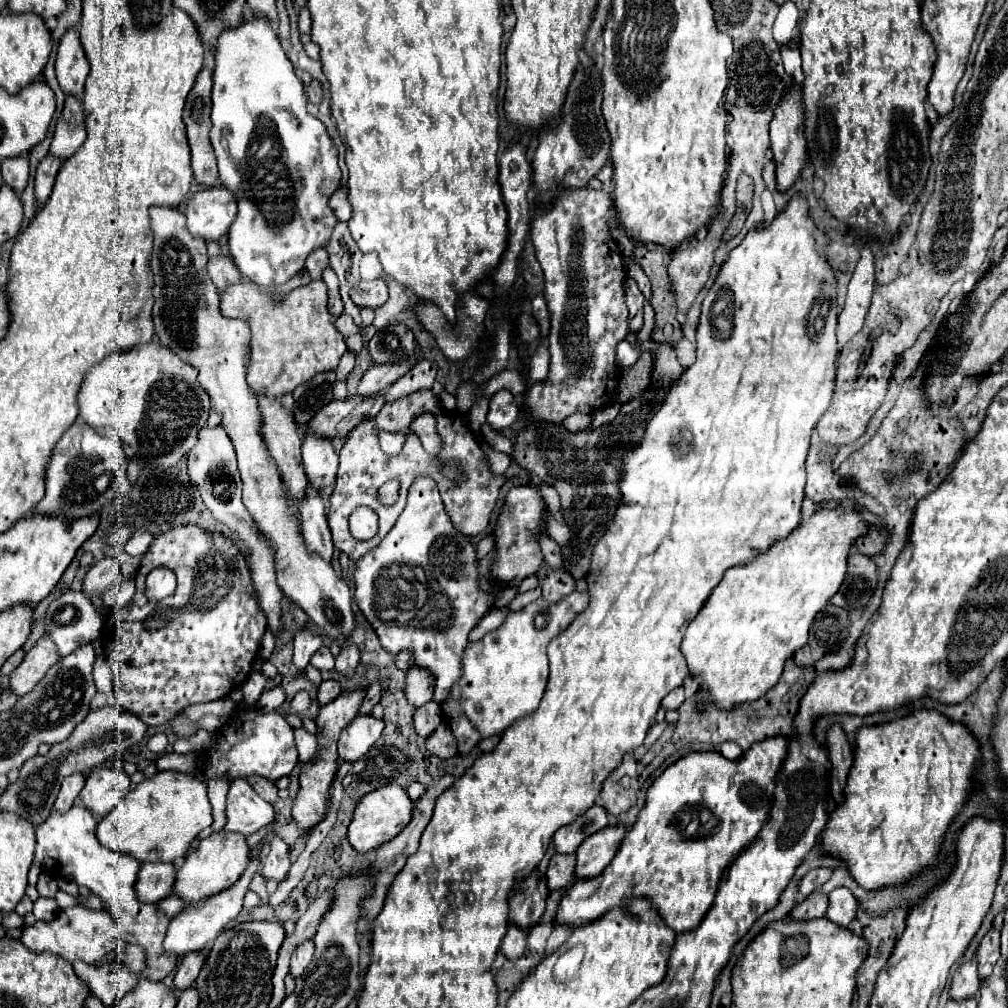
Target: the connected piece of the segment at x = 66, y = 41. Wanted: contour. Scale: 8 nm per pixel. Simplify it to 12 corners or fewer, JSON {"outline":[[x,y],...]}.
{"outline":[[76,30],[60,40],[56,76],[82,100],[88,62]]}

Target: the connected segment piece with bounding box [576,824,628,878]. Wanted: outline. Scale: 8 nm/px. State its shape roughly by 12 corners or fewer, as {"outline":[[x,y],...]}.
{"outline":[[616,824],[576,850],[576,878],[600,874],[618,852],[628,826]]}

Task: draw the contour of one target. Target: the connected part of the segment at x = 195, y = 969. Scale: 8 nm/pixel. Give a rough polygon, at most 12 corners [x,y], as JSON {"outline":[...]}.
{"outline":[[210,946],[180,960],[174,986],[186,990],[194,984]]}

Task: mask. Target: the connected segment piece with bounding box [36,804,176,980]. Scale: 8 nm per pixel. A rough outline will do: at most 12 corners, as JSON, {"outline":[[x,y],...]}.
{"outline":[[80,804],[36,828],[36,862],[106,900],[164,980],[170,918],[134,896],[140,862],[96,840]]}

